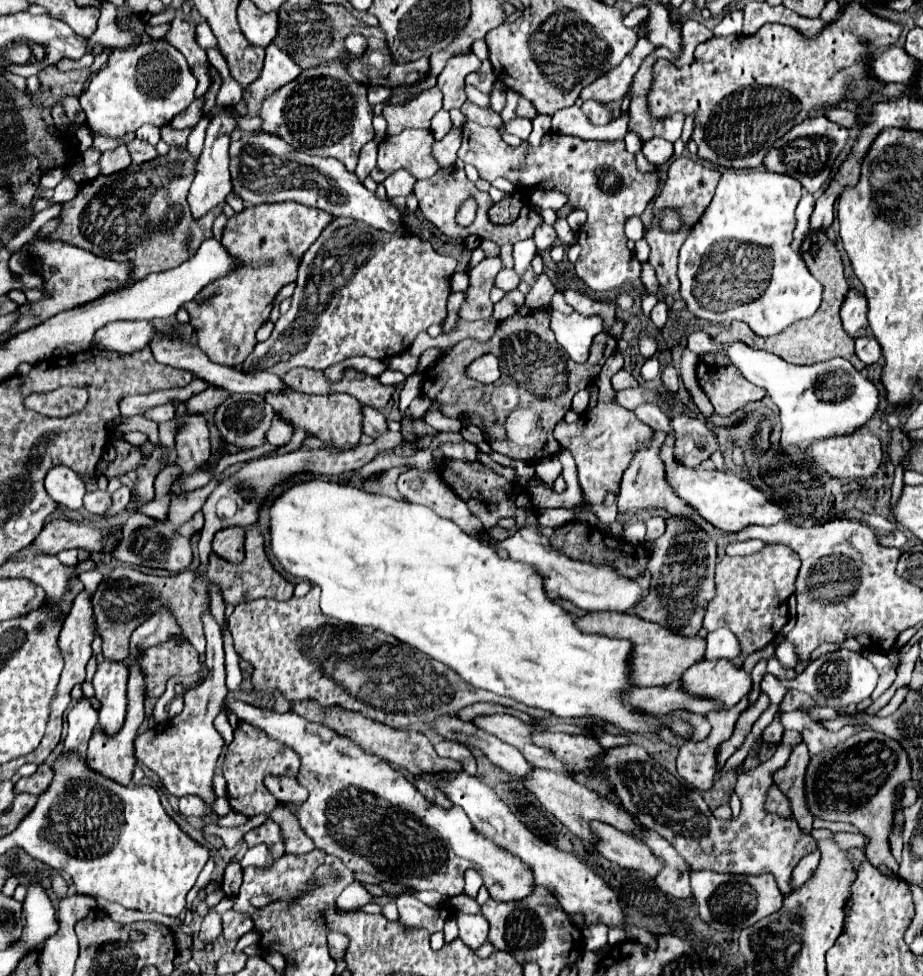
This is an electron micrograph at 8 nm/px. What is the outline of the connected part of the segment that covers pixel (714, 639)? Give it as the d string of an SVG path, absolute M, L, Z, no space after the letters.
M718 628L706 636L708 640L708 652L706 660L716 660L716 656L732 656L730 644L734 644L734 658L740 656L740 642L728 628Z

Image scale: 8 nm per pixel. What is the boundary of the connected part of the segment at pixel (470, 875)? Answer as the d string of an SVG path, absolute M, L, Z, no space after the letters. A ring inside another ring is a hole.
M468 870L468 872L464 874L464 878L466 878L464 892L466 892L468 896L476 898L476 892L478 892L478 888L484 884L484 882L482 882L482 876L480 876L476 870Z

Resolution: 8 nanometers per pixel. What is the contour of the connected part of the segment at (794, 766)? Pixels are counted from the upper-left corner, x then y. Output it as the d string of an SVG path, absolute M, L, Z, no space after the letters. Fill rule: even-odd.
M800 742L792 748L792 754L788 762L774 772L774 784L780 788L780 792L790 800L790 810L796 822L804 832L812 830L812 814L804 806L804 772L808 766L808 746Z

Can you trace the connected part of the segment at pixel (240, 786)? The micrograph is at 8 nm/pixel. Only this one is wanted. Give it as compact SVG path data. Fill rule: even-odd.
M238 720L234 730L234 740L226 746L226 764L224 764L224 778L228 784L228 802L232 810L240 814L266 814L276 808L276 798L264 788L264 776L268 774L298 774L300 756L286 744L268 738L266 732L252 724L244 724Z

